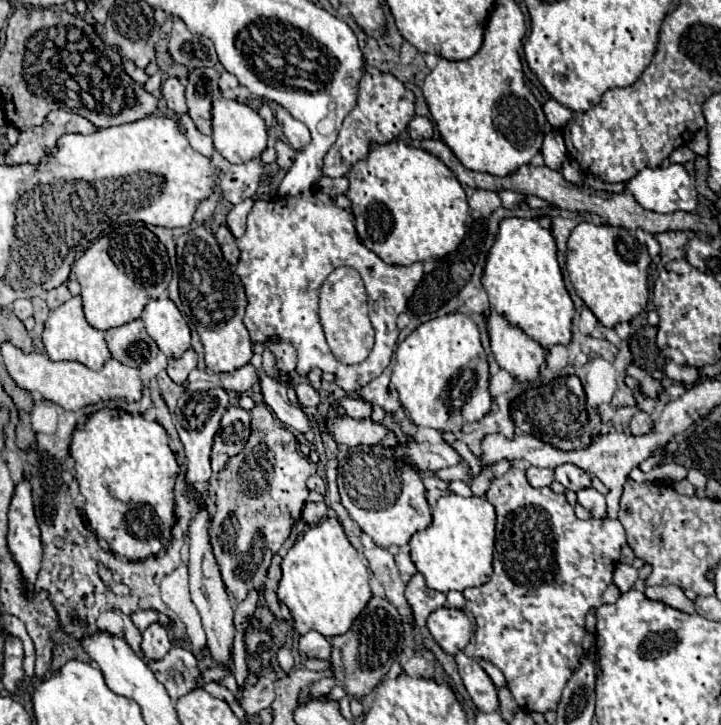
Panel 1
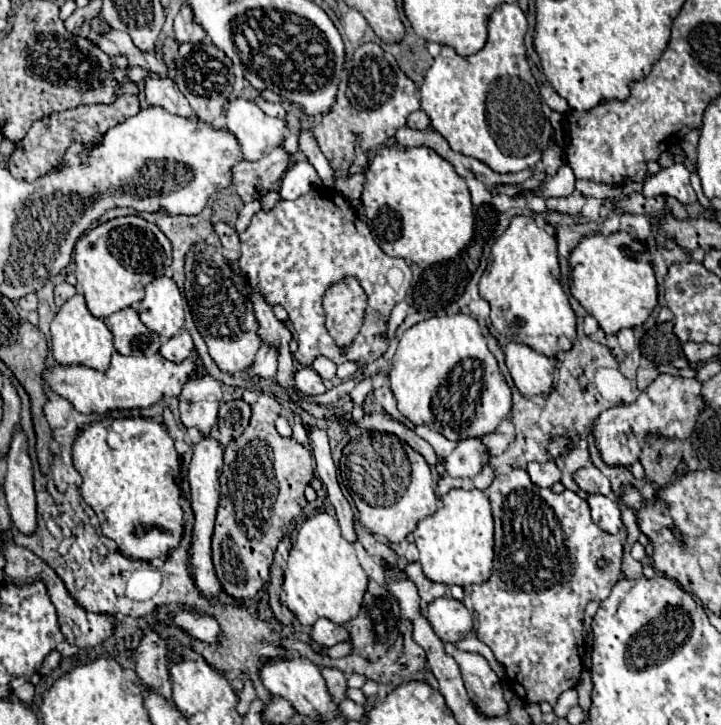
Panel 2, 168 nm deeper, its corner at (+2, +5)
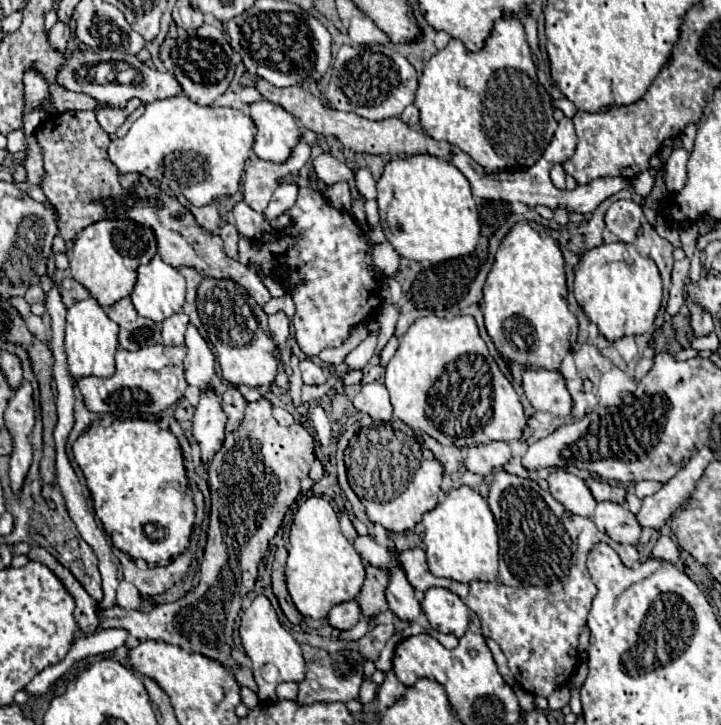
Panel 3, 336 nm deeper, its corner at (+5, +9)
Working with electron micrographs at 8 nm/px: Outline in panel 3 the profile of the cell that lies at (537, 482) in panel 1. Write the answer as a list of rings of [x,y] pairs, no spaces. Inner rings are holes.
[[[557,469],[549,475],[549,493],[573,515],[581,517],[593,517],[597,501],[593,499],[593,493],[585,485],[583,479],[567,473],[565,469]]]

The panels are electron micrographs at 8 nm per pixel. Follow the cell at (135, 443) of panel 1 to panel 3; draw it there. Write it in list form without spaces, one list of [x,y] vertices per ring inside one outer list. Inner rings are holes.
[[[141,418],[113,421],[109,427],[91,425],[75,441],[73,455],[87,479],[95,515],[103,521],[103,529],[117,549],[147,563],[187,551],[195,503],[187,493],[189,479],[181,447],[171,431]]]

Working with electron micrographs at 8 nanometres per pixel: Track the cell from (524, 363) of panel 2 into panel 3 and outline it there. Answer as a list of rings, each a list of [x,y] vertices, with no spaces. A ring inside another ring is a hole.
[[[523,371],[523,389],[535,411],[553,417],[569,417],[573,413],[573,399],[565,387],[565,379],[557,371]]]

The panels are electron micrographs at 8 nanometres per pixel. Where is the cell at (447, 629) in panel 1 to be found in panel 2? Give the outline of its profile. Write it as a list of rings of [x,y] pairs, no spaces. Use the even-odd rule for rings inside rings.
[[[440,597],[432,601],[426,609],[426,619],[430,621],[434,633],[446,643],[458,643],[472,631],[470,611],[452,597]]]

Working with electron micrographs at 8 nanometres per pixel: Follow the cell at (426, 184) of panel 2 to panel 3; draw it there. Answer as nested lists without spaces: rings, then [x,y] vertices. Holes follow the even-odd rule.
[[[413,155],[391,159],[377,181],[381,227],[395,251],[413,261],[441,263],[465,257],[479,241],[479,213],[467,177],[445,159]]]

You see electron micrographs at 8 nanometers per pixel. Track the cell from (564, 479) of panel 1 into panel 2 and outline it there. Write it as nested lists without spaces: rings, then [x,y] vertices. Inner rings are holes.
[[[586,465],[586,467],[578,469],[574,473],[574,481],[586,493],[602,493],[602,495],[608,495],[612,491],[610,489],[610,481],[594,465]]]

